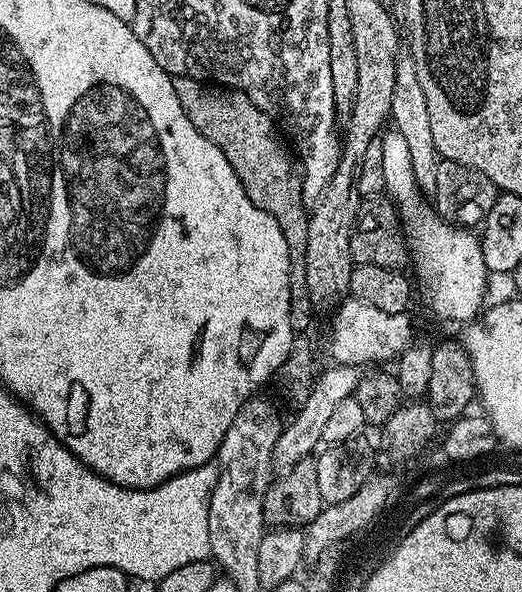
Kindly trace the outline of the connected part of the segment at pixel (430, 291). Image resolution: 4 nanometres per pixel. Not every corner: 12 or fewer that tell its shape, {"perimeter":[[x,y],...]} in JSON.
{"perimeter":[[404,137],[381,139],[385,194],[437,317],[466,324],[489,281],[479,238],[442,218]]}

